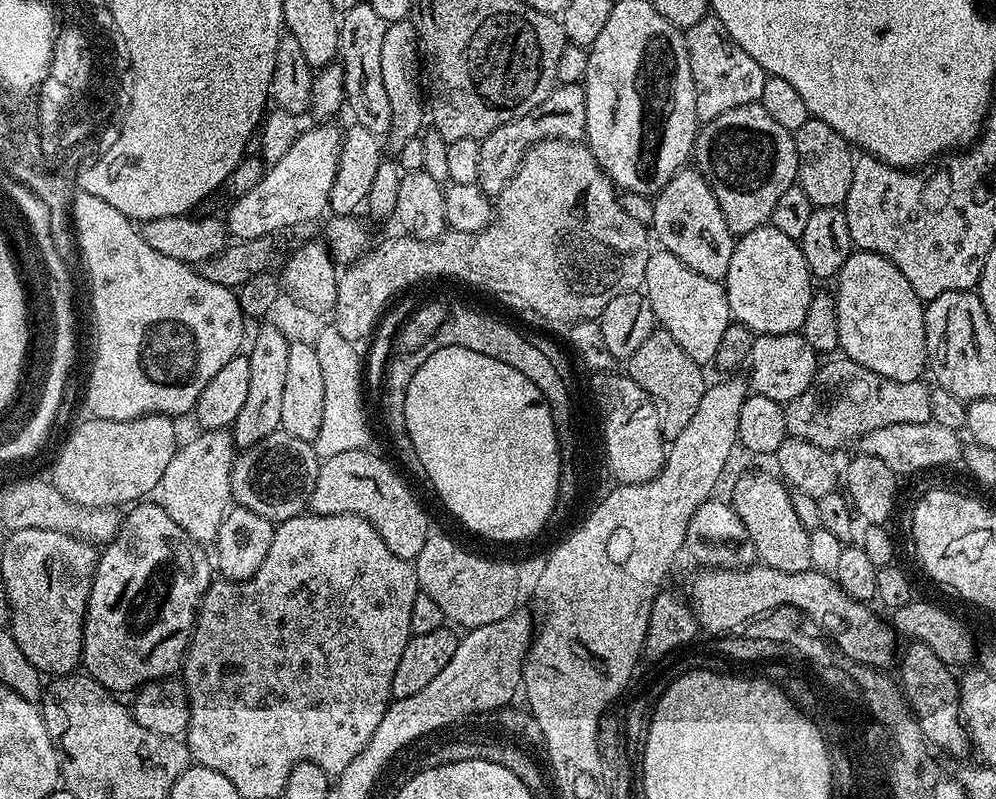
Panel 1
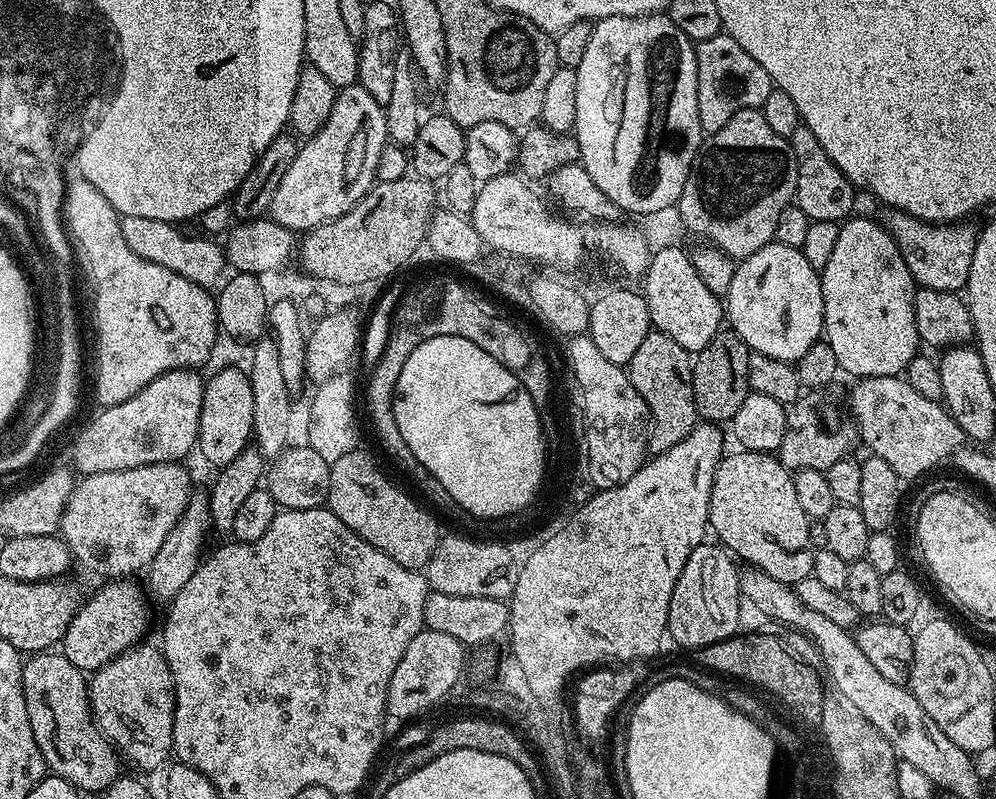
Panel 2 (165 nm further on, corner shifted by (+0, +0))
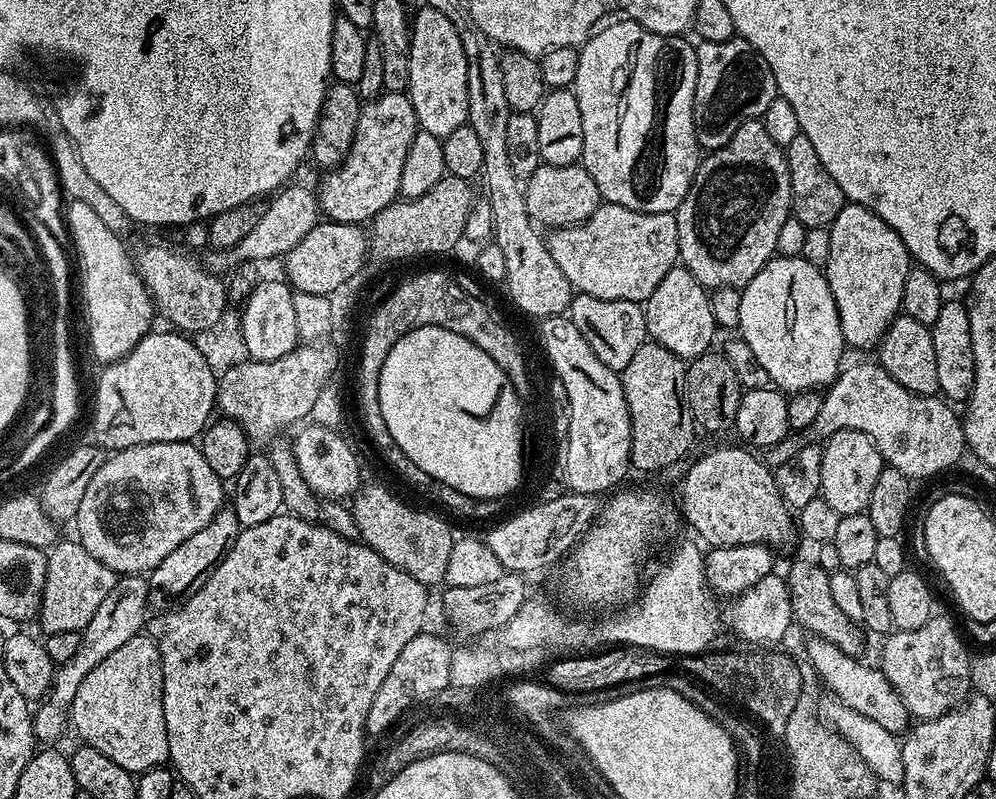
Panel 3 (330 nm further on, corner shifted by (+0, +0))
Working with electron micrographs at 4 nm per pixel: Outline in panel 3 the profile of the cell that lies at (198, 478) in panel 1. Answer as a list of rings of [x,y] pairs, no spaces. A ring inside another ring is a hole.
[[[121,575],[114,590],[106,594],[105,600],[98,605],[94,618],[90,618],[90,622],[80,633],[80,645],[74,658],[57,667],[47,697],[35,705],[32,729],[37,741],[56,742],[52,740],[58,739],[63,734],[64,727],[66,729],[69,727],[70,709],[74,702],[74,694],[78,694],[78,686],[82,686],[82,678],[86,678],[86,674],[90,674],[90,670],[94,670],[94,666],[98,666],[102,658],[110,658],[110,654],[114,654],[118,646],[126,646],[130,638],[141,635],[145,631],[149,612],[147,579],[143,575]]]

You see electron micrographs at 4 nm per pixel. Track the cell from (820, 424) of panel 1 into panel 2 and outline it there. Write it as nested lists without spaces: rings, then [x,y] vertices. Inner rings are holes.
[[[808,390],[794,401],[788,408],[786,418],[786,434],[782,434],[782,446],[778,459],[785,468],[793,473],[801,472],[803,468],[827,473],[834,462],[845,459],[848,452],[858,444],[858,433],[855,421],[832,396],[827,396],[824,390]]]

